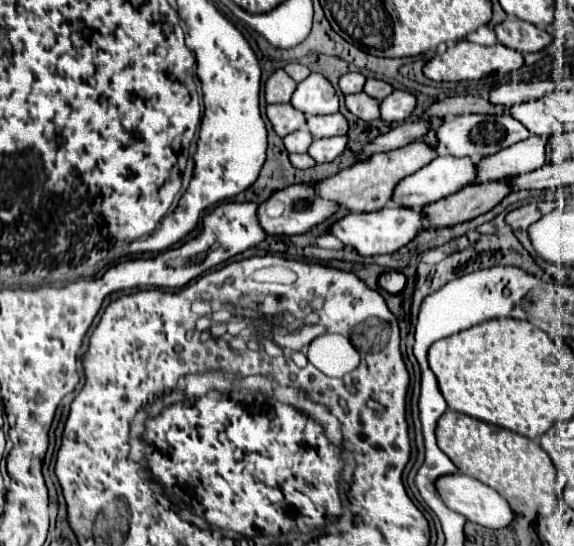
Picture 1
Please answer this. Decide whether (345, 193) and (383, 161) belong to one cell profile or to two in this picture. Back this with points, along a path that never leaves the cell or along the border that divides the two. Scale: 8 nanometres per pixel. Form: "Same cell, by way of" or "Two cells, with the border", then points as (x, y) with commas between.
Same cell, by way of (368, 181)

